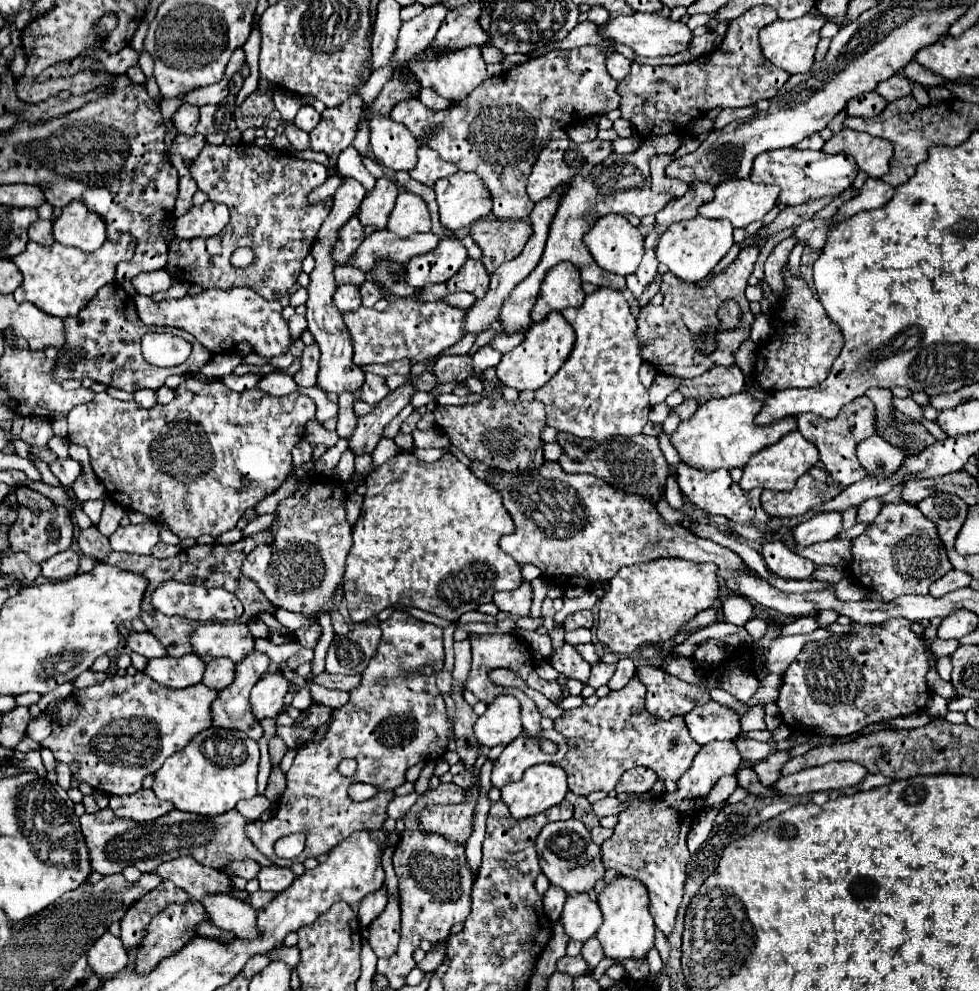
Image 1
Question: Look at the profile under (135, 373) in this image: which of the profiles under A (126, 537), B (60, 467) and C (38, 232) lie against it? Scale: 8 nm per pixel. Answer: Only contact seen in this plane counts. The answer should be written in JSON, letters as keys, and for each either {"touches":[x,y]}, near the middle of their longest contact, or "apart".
{"A":"apart","B":"apart","C":"apart"}

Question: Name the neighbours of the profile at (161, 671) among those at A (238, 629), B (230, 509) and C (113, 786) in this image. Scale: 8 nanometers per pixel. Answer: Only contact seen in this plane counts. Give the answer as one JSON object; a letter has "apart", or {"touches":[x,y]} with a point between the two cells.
{"A":{"touches":[194,653]},"B":"apart","C":{"touches":[168,686]}}

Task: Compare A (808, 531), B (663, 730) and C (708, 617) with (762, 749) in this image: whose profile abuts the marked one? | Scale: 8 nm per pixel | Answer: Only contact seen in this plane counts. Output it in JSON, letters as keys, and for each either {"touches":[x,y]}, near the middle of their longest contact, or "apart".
{"A":"apart","B":"apart","C":"apart"}

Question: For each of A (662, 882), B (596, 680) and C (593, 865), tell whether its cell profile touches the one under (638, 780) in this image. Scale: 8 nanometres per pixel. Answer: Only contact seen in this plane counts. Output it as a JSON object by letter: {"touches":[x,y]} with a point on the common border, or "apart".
{"A":{"touches":[626,793]},"B":"apart","C":"apart"}

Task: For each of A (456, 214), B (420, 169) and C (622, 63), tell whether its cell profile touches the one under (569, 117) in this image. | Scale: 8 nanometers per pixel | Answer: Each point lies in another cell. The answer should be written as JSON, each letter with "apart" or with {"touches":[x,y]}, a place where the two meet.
{"A":{"touches":[484,186]},"B":{"touches":[441,156]},"C":{"touches":[609,72]}}

